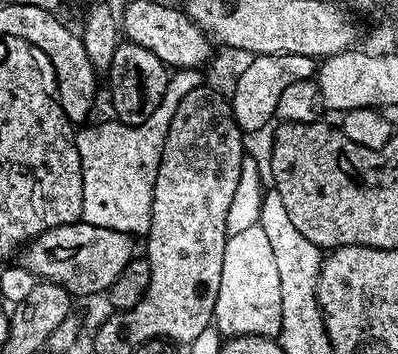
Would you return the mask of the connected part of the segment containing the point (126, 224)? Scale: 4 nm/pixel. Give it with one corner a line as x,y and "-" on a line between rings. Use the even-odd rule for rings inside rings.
112,123
106,128
85,128
75,136
83,174
81,220
107,230
145,234
151,222
159,144
149,136
129,136
126,125

